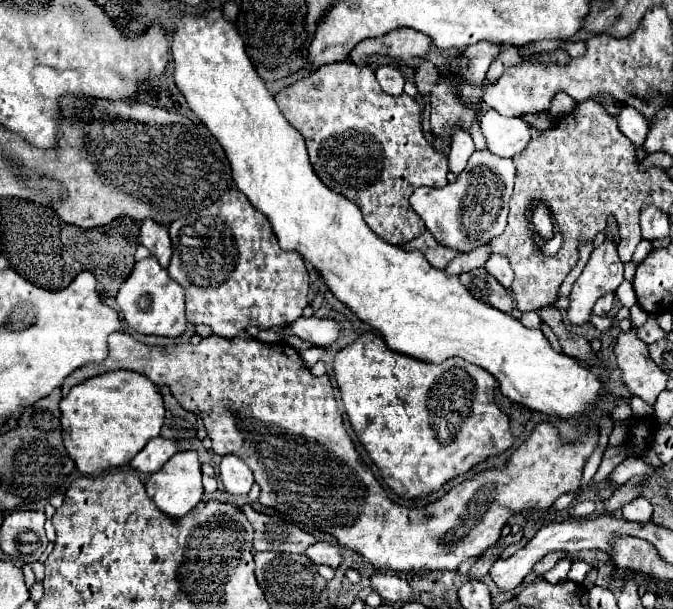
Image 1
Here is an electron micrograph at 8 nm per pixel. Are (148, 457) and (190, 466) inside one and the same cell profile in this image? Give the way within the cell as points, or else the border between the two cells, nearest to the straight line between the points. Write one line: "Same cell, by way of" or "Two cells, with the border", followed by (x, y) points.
Two cells, with the border (150, 475), (158, 472), (171, 456), (174, 456), (181, 450)

